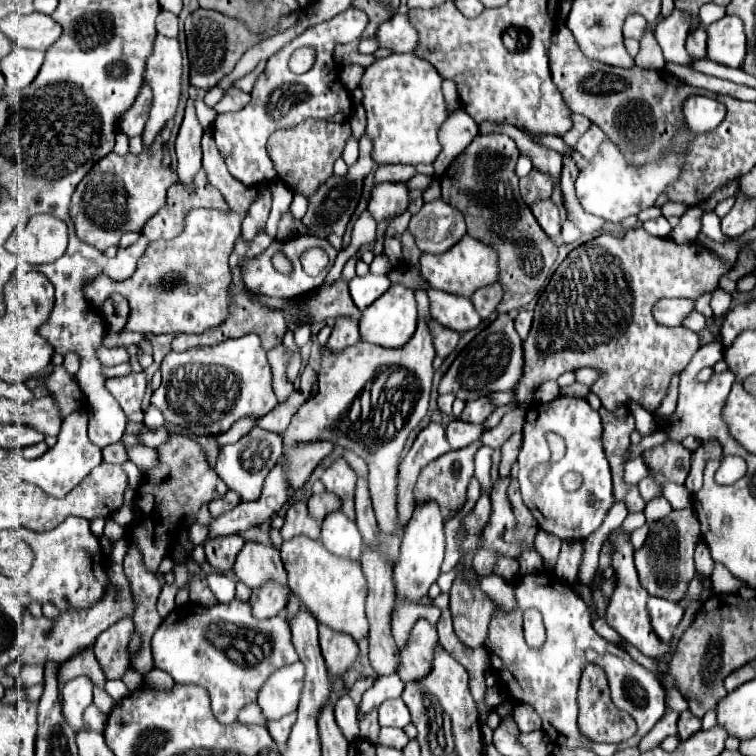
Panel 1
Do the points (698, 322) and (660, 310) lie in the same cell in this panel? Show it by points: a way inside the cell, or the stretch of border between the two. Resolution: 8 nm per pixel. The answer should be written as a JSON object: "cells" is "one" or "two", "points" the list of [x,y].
{"cells":"two","points":[[683,327],[684,320],[690,318],[690,316],[693,314],[693,311],[695,310]]}

